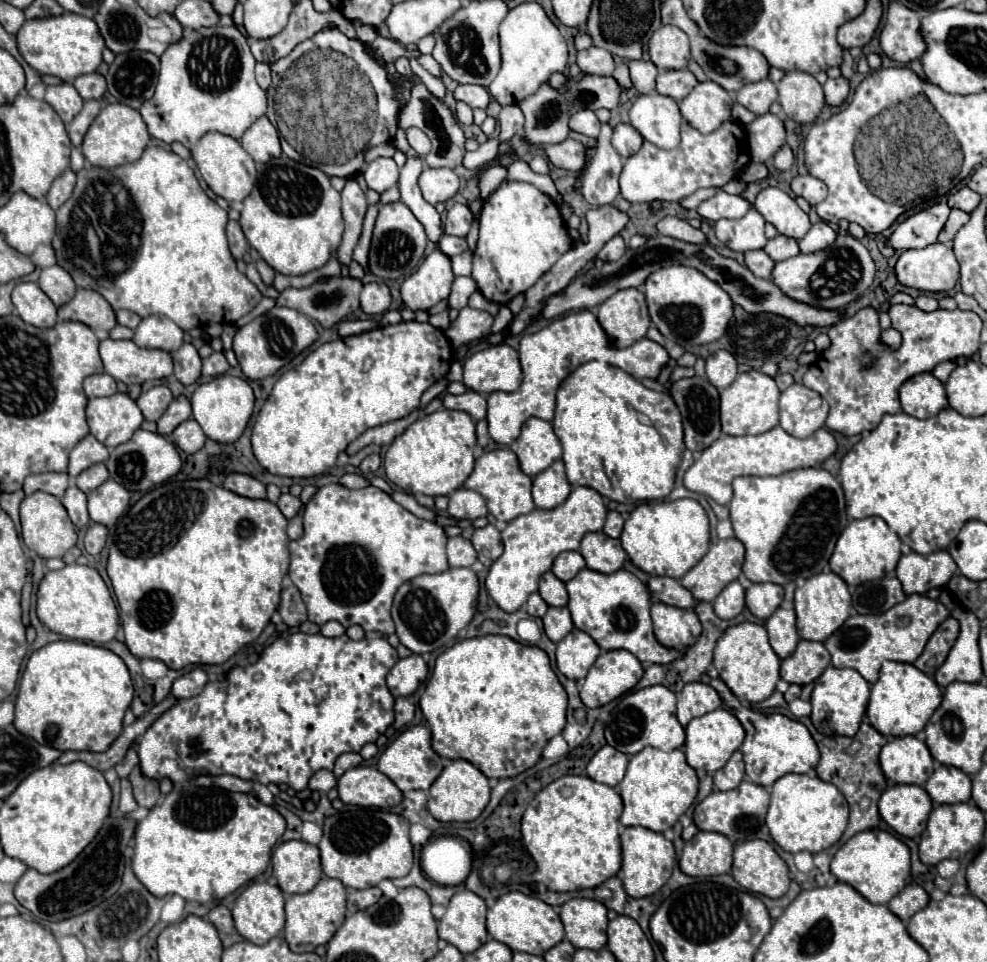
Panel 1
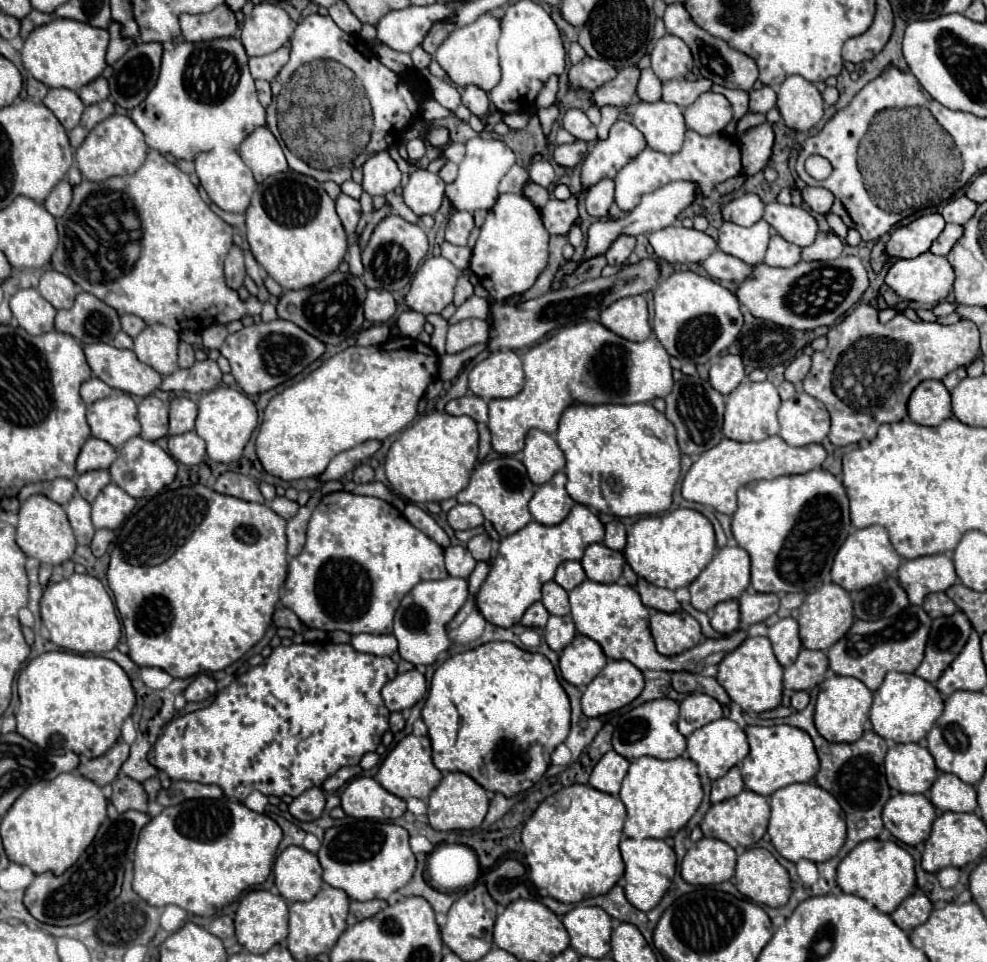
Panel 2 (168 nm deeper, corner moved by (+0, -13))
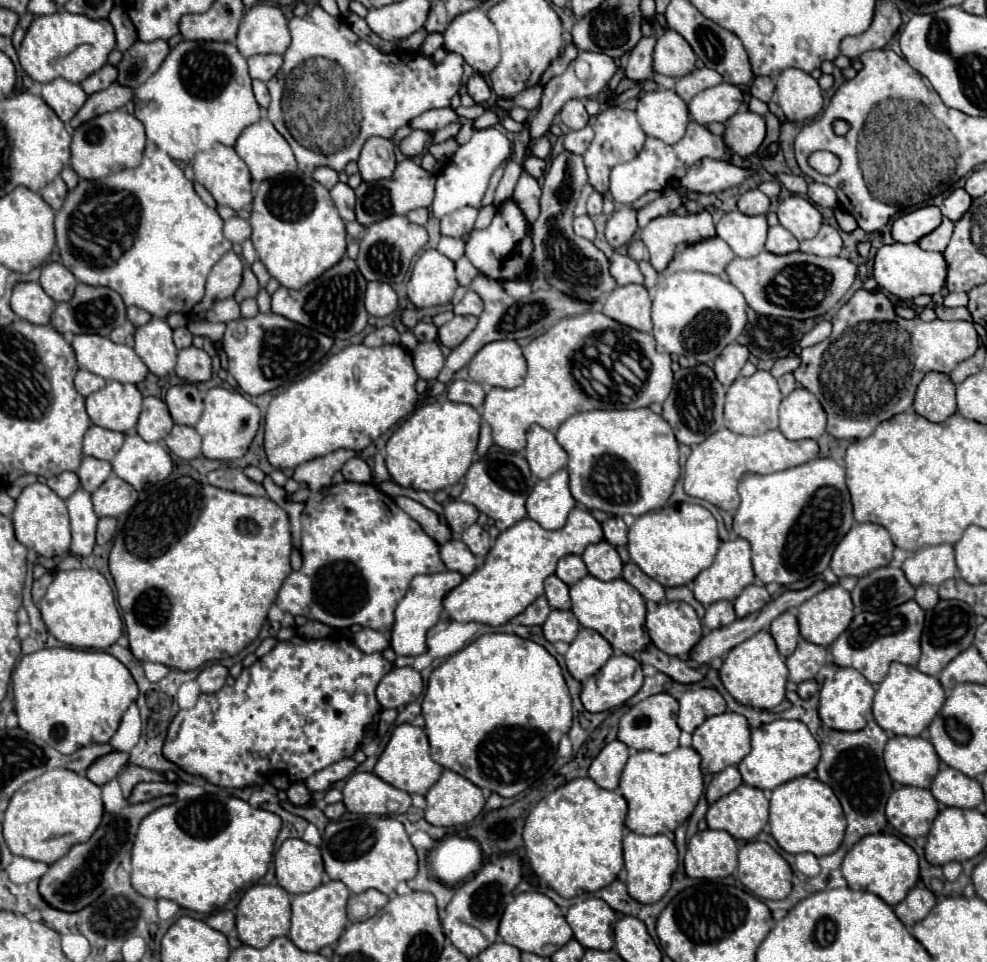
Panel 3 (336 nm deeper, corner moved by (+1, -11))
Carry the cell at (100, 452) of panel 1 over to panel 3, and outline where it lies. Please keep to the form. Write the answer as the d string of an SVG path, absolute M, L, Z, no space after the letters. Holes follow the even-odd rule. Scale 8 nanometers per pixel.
M92 424L84 434L84 454L100 458L100 460L112 460L118 448L122 448L124 438L126 434L122 432L114 432L114 430Z

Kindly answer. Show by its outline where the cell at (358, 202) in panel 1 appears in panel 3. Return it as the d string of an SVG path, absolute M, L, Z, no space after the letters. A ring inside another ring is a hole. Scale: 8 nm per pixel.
M338 182L332 190L330 190L330 196L342 216L342 220L354 220L354 190L344 184L344 182Z

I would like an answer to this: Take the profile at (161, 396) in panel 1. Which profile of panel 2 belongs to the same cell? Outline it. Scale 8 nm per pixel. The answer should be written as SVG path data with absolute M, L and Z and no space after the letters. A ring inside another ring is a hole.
M145 396L139 404L139 422L141 422L141 438L157 440L167 436L167 412L169 406L161 402L157 396Z

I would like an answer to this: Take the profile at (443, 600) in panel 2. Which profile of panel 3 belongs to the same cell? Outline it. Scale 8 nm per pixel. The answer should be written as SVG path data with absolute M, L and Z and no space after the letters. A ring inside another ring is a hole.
M438 572L438 574L414 576L414 580L410 582L410 590L398 602L396 622L390 632L390 648L397 656L418 656L426 652L426 632L438 622L438 616L442 610L442 596L450 588L454 588L458 582L462 582L462 576L458 572Z

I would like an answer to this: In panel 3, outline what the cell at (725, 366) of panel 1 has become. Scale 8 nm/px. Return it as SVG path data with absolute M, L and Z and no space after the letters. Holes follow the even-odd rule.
M734 342L724 348L724 352L714 360L714 372L724 386L730 386L738 376L742 366L746 364L750 352L746 346Z

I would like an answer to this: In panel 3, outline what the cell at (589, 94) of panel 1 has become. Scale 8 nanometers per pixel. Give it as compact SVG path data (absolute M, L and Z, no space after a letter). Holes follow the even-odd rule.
M644 36L632 50L630 62L626 66L626 76L632 80L646 80L652 76L652 50L656 44L656 36Z

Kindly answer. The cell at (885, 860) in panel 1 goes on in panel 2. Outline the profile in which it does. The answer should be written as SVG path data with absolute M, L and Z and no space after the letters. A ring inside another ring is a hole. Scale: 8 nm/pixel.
M867 840L855 846L837 868L837 884L845 894L855 894L875 906L879 912L891 914L903 898L915 888L915 862L907 850L893 840Z

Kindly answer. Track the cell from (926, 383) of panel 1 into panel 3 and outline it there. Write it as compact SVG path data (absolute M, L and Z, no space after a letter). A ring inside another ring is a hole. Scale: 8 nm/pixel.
M928 372L918 384L914 410L930 422L944 422L956 408L956 386L948 374Z

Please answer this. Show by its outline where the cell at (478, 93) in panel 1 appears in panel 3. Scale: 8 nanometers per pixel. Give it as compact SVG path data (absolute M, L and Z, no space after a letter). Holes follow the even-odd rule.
M474 74L474 76L468 80L468 94L470 94L478 104L488 102L492 90L490 90L490 86L488 86L488 82L484 80L482 74Z

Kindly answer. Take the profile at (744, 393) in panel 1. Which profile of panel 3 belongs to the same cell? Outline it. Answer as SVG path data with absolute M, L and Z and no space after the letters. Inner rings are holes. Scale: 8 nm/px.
M756 370L748 378L740 376L726 390L724 426L736 434L746 434L746 436L758 436L758 434L766 434L768 430L776 430L780 402L782 402L782 394L776 384L776 378L770 372Z

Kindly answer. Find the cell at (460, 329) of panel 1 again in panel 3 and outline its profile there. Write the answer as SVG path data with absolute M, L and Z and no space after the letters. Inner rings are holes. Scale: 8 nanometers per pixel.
M454 316L450 322L442 324L438 330L440 344L448 348L456 348L478 324L476 316Z

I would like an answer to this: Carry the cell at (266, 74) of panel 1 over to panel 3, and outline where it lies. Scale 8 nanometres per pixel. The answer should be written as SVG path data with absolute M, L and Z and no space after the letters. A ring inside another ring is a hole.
M252 80L252 88L254 88L256 102L258 102L262 108L268 108L268 104L270 104L270 94L268 94L266 84L260 82L260 80Z

